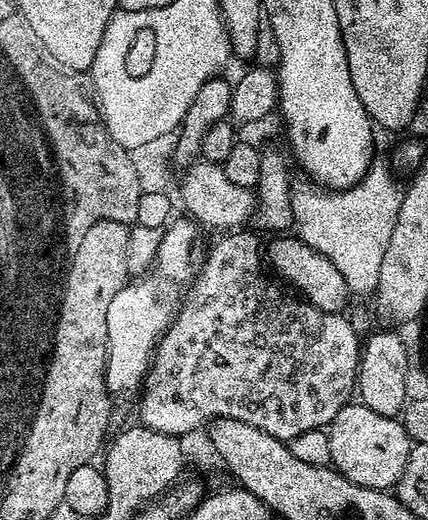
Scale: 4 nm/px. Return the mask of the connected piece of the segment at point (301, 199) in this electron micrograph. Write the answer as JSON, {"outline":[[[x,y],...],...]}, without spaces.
{"outline":[[[303,180],[291,182],[295,236],[338,267],[342,279],[346,279],[349,294],[375,294],[378,271],[386,255],[386,243],[390,243],[400,210],[401,194],[333,191],[311,180]]]}

